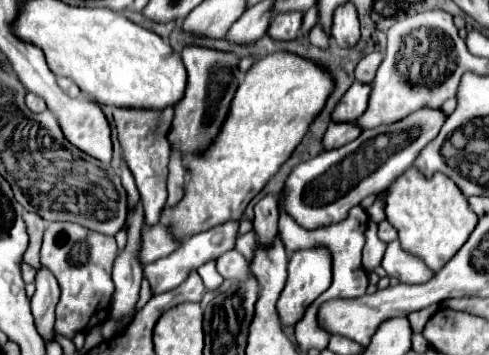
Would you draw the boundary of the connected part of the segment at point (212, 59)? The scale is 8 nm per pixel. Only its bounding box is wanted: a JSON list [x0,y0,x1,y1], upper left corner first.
[168,48,242,154]

